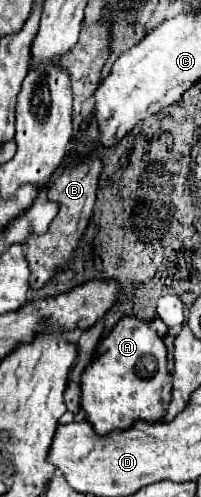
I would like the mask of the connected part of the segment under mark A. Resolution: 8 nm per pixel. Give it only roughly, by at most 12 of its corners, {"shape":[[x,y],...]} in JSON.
{"shape":[[133,316],[98,344],[81,378],[95,434],[159,422],[167,350]]}

